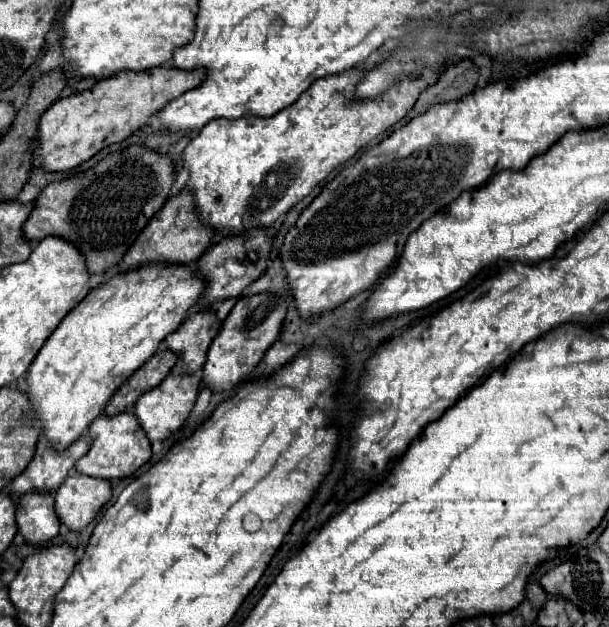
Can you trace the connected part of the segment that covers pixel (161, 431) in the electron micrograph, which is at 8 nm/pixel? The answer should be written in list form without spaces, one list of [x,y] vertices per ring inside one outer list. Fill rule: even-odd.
[[[167,375],[167,379],[163,379],[163,383],[159,383],[159,387],[153,387],[151,391],[147,391],[143,397],[139,397],[139,401],[135,403],[135,415],[141,423],[141,427],[145,429],[147,437],[151,441],[157,439],[167,439],[171,433],[175,433],[185,419],[189,417],[197,395],[201,389],[201,375]]]

